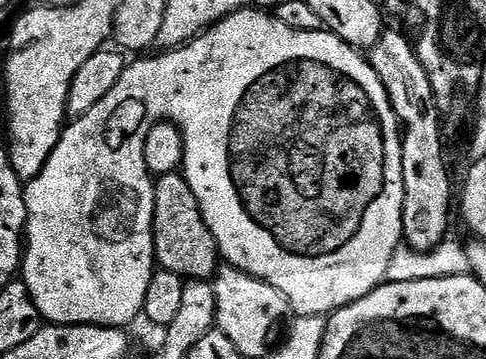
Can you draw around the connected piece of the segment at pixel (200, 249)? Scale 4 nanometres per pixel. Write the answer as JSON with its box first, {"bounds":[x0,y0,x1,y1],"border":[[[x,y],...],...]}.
{"bounds":[152,172,221,282],"border":[[[182,172],[158,178],[155,184],[152,239],[159,269],[188,281],[210,282],[221,268],[219,248],[203,218],[201,207]]]}

